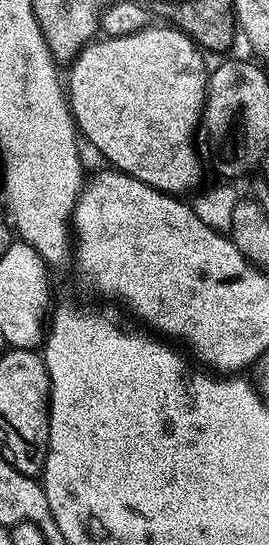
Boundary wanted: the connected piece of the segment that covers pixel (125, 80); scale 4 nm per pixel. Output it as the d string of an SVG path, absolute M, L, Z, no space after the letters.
M149 27L138 33L131 33L128 36L104 37L85 45L77 53L76 60L71 62L70 69L72 69L72 74L66 77L66 96L79 136L85 141L94 143L94 147L98 147L98 151L102 151L105 162L111 168L119 169L120 172L130 175L134 179L138 179L163 193L188 195L184 193L190 192L191 189L197 188L196 190L199 190L201 188L200 180L204 177L205 162L202 160L201 150L198 148L198 130L200 128L200 116L204 113L204 100L208 94L208 74L210 69L209 66L204 66L205 54L192 38L181 33L175 27L164 28L166 29Z

